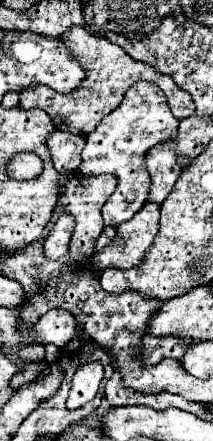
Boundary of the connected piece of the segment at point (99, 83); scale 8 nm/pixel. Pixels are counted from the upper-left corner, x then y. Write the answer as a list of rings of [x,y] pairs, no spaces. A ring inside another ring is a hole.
[[[80,26],[68,28],[60,36],[60,40],[78,58],[78,64],[84,66],[86,78],[82,80],[82,84],[74,92],[68,92],[68,94],[60,94],[60,92],[56,92],[48,86],[24,88],[18,94],[22,108],[26,108],[26,110],[28,108],[42,108],[44,112],[48,112],[52,116],[52,122],[58,130],[66,130],[66,132],[72,132],[72,134],[90,134],[106,114],[110,114],[114,108],[118,108],[118,104],[122,102],[122,96],[126,94],[130,84],[134,84],[138,80],[150,80],[164,90],[170,112],[174,114],[174,118],[182,120],[182,118],[194,116],[194,100],[188,92],[178,88],[178,84],[168,74],[158,72],[150,64],[132,60],[118,44],[114,44],[114,42],[110,44],[110,40],[96,36],[92,32],[86,32]]]

